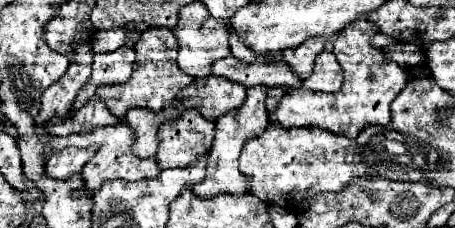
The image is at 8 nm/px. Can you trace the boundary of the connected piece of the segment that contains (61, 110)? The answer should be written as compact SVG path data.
M79 44L77 56L69 64L67 72L59 78L59 82L55 82L51 88L47 88L41 96L41 108L35 118L35 126L39 130L45 130L45 124L51 118L69 114L75 96L79 94L81 86L91 76L91 62L93 62L91 44Z

